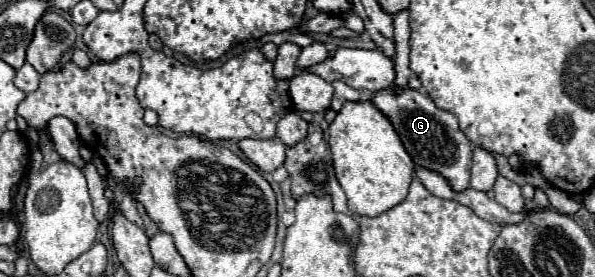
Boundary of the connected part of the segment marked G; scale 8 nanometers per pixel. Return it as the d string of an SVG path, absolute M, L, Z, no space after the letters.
M406 88L400 94L394 94L392 90L384 90L384 92L376 92L372 96L372 102L376 104L376 108L380 108L380 112L384 112L390 118L390 122L394 124L396 132L404 142L406 152L412 156L416 166L442 174L458 192L468 188L472 146L470 140L458 128L458 120L454 114L436 108L424 90Z

